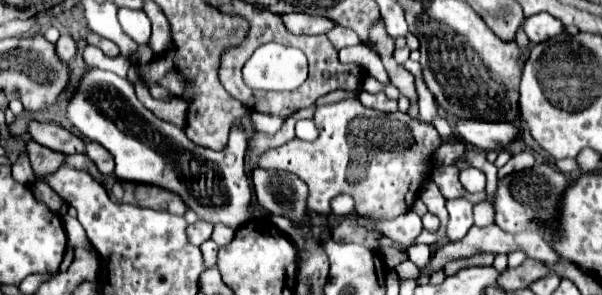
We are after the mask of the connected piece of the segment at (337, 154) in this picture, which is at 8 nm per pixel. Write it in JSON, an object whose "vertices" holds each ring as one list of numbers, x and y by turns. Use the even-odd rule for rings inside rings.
{"vertices":[[346,98,340,102,324,104,316,108,314,114,316,128,320,136,314,142,304,140,290,140,288,144,268,150,260,156,258,166,264,170,286,170,296,174,300,180,308,184,308,208,322,216,332,216,330,200,338,194,350,194,356,202,354,210,360,216,370,216,376,220,392,220,400,214,406,214,414,202,420,198,424,186,432,180,434,170,434,154,442,144,440,134,434,130,432,124,422,120,414,120,406,112,386,114,380,110,372,110,360,104,358,98]]}

